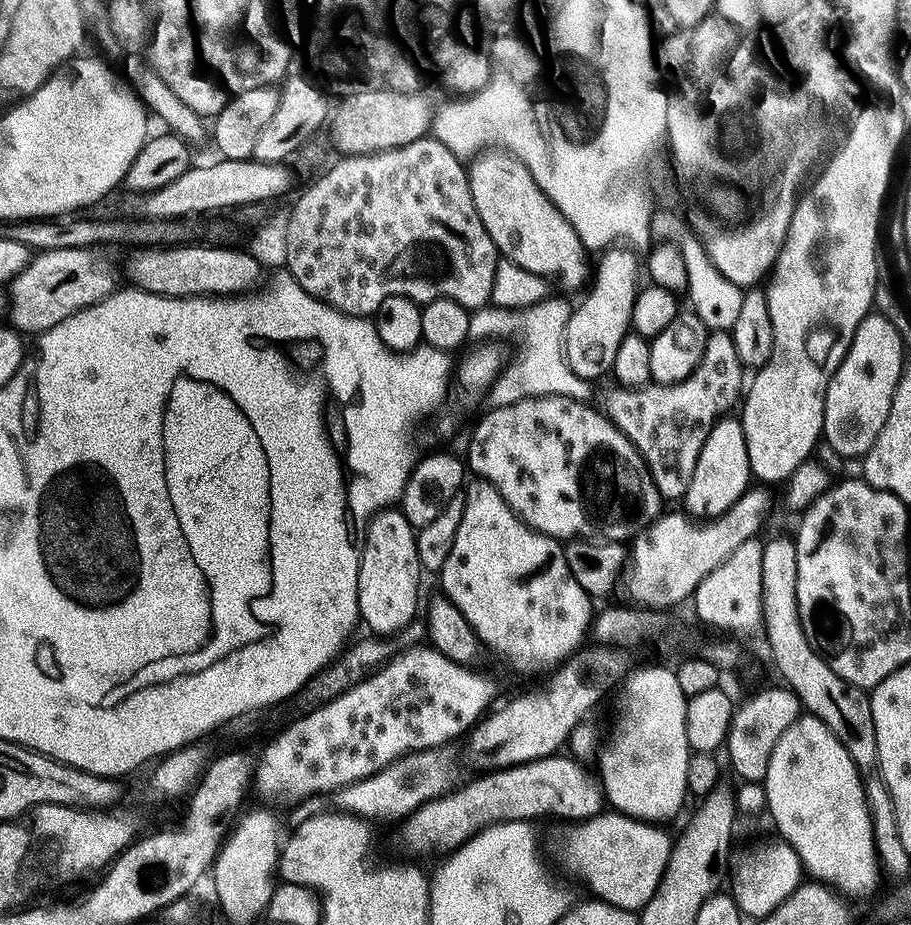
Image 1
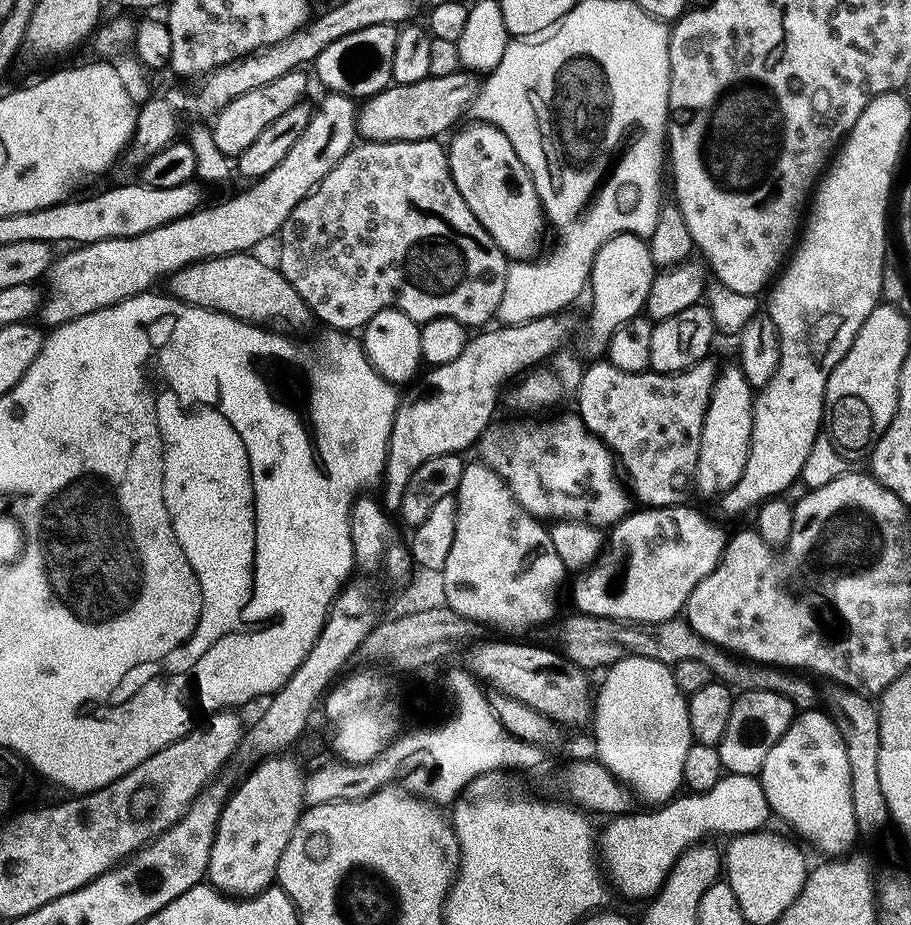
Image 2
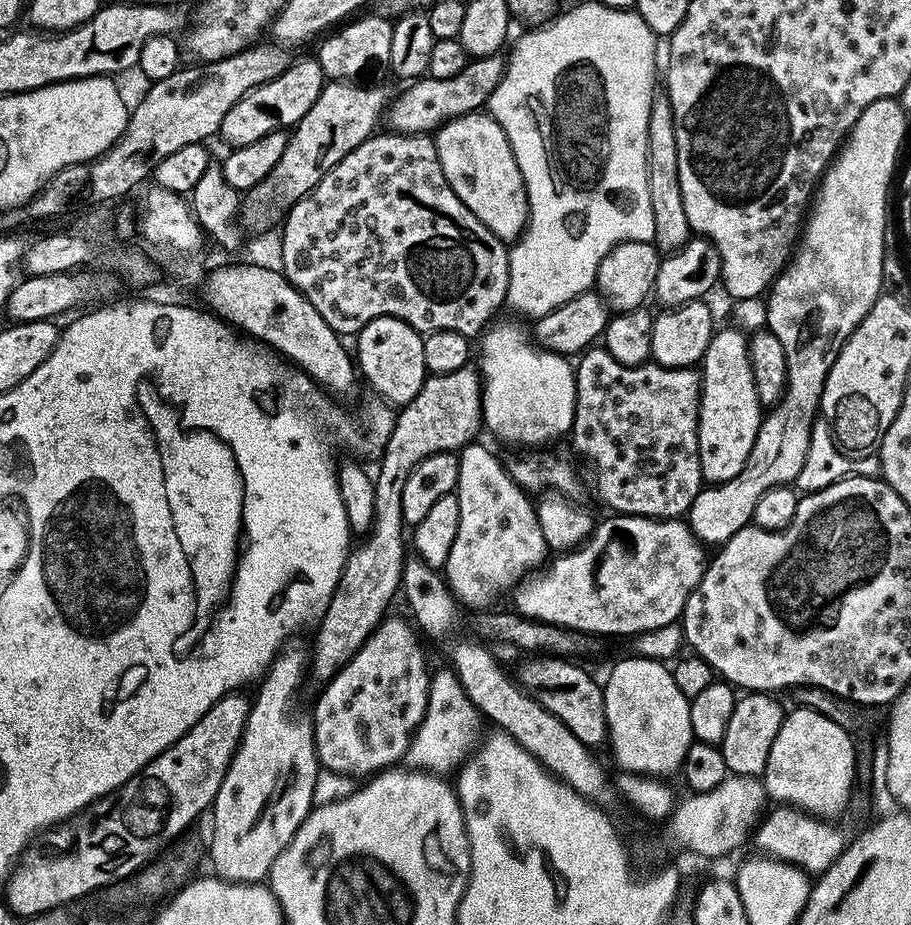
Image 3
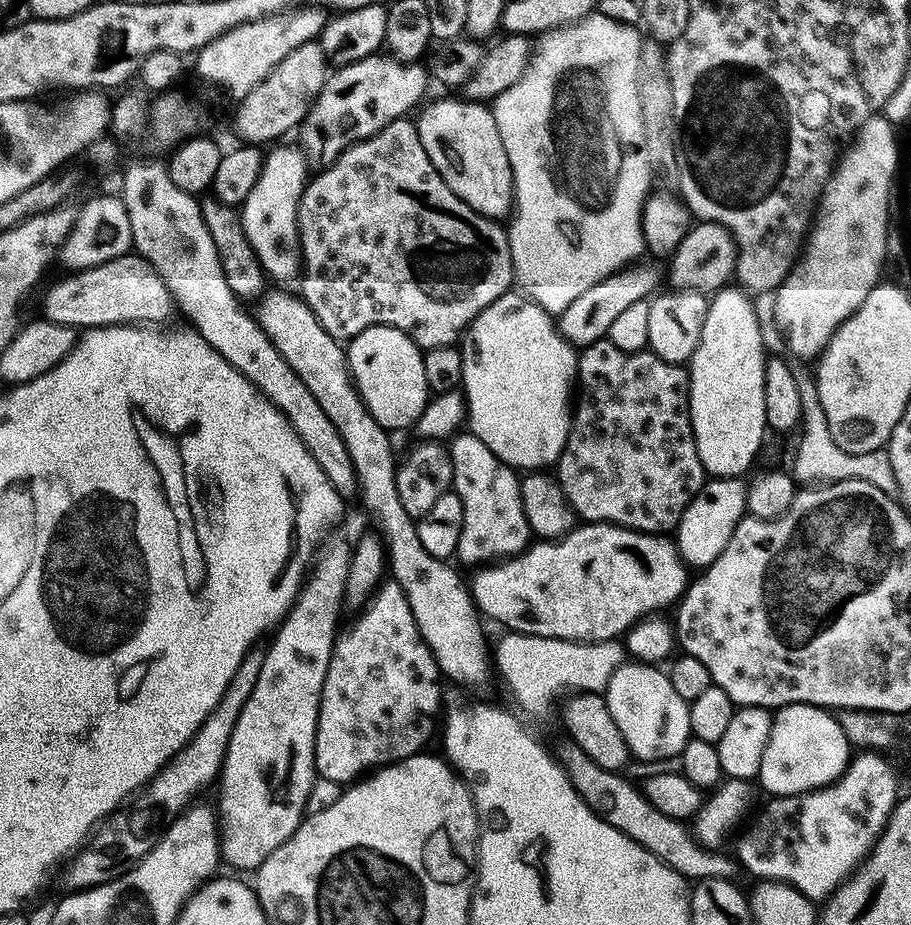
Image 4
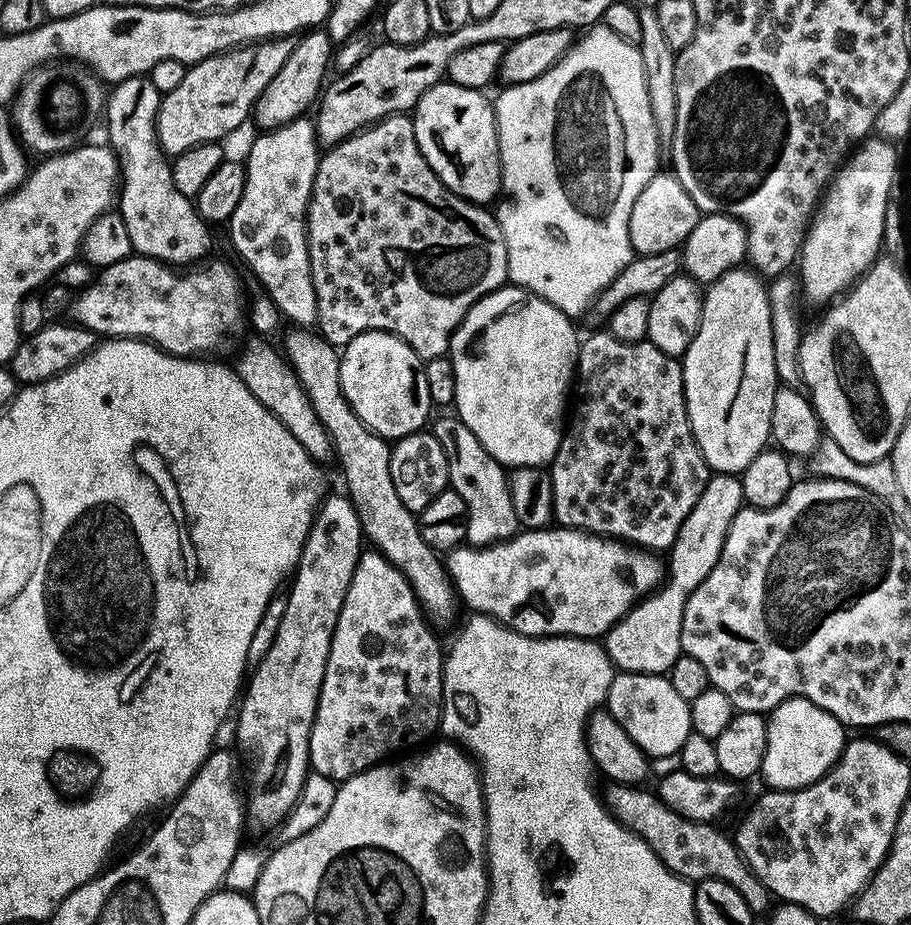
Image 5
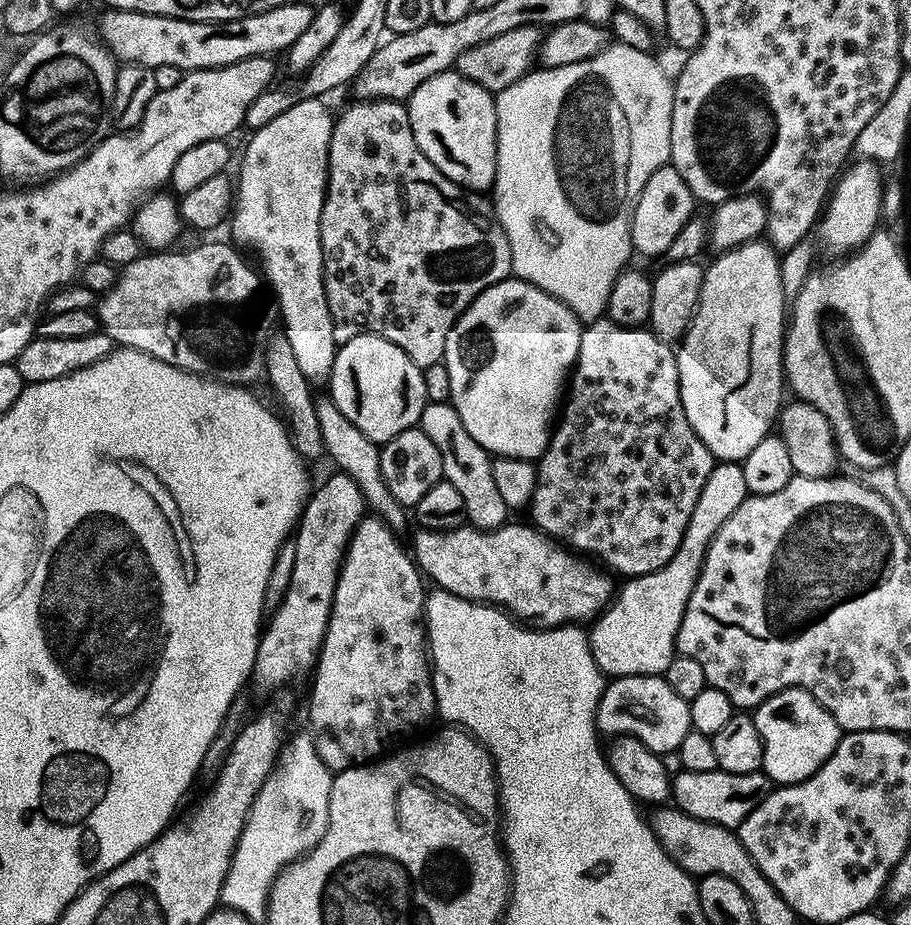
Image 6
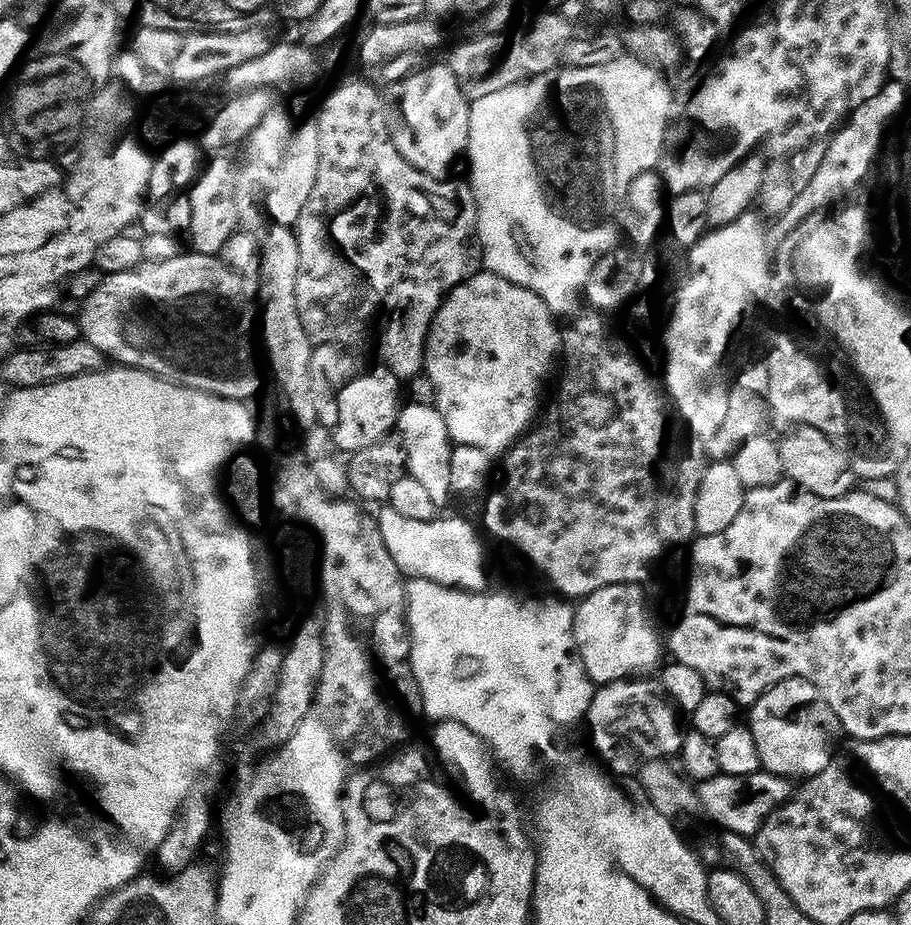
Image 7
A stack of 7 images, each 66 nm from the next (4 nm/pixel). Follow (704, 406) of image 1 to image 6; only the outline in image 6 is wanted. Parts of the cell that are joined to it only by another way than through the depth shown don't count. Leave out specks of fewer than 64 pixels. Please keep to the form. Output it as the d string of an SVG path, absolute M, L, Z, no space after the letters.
M607 318L593 320L581 331L578 358L570 376L570 387L567 389L566 399L562 404L562 415L549 439L547 451L538 461L539 484L530 505L533 520L531 523L545 536L555 538L560 542L573 540L574 543L585 544L588 548L617 548L628 560L641 560L644 564L663 566L670 562L670 558L674 558L674 554L682 542L682 534L690 522L690 514L694 514L698 494L702 494L713 467L714 457L690 426L690 422L686 418L686 410L682 406L680 375L673 345L660 340L656 337L655 332L644 326L622 328Z

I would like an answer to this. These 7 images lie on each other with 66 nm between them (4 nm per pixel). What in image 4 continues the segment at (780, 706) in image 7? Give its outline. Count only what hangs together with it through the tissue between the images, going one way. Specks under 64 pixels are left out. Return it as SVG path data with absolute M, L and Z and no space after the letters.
M788 704L772 717L770 742L762 754L758 784L772 796L797 796L799 792L814 792L835 784L848 769L850 745L839 728L835 715L815 704Z

